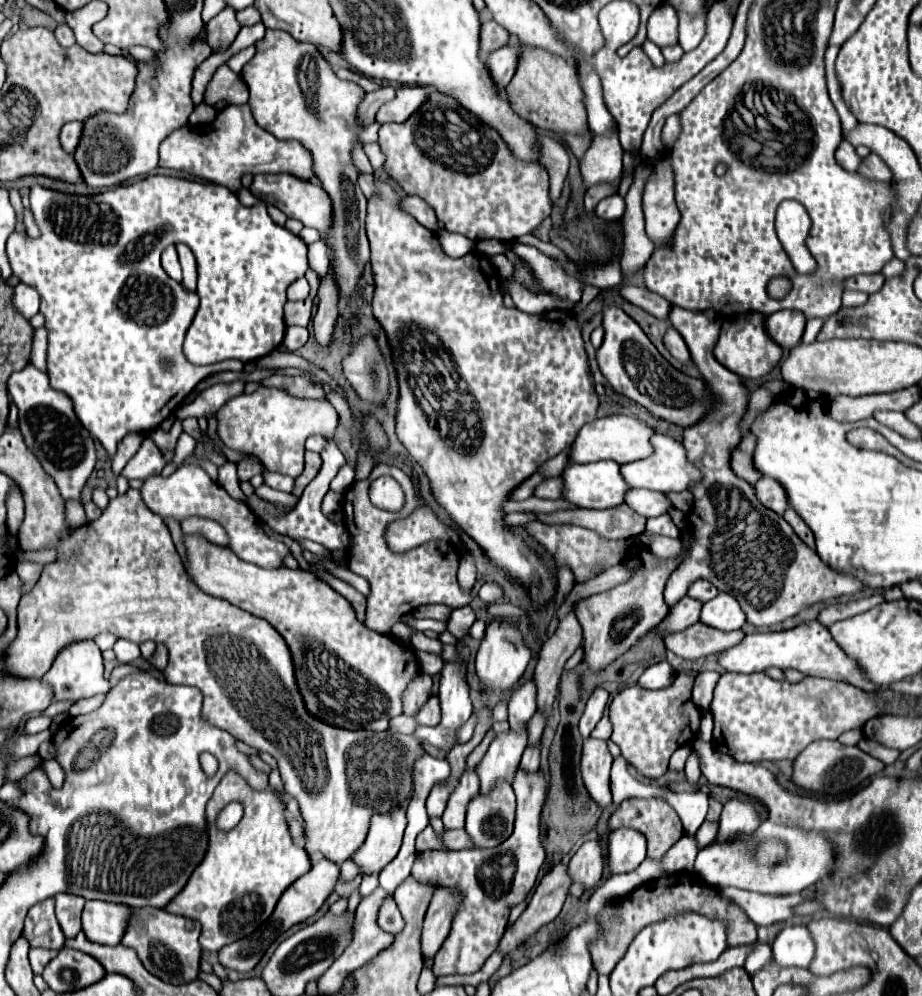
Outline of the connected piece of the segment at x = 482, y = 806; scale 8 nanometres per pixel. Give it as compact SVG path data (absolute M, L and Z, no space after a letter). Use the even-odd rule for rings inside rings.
M498 781L486 795L478 793L466 811L466 831L476 847L496 847L512 833L516 797L508 781Z

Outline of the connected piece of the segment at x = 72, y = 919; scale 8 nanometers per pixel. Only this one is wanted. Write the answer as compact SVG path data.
M72 893L56 895L56 917L58 917L58 923L60 923L66 939L76 937L76 933L82 929L80 915L82 915L84 903L86 903L84 897L76 897Z

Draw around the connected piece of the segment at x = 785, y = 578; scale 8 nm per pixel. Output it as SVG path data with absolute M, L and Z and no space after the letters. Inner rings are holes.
M672 305L668 319L684 337L692 361L704 375L706 385L718 397L718 407L700 423L684 429L684 449L688 461L698 465L702 479L688 487L694 501L686 519L694 541L690 543L686 559L666 583L666 603L674 605L686 595L688 587L696 579L708 579L718 591L730 593L740 603L748 623L766 627L794 617L818 601L864 591L864 583L854 575L830 569L814 549L804 545L782 515L766 509L758 501L750 483L732 473L730 455L742 439L738 423L748 407L748 391L740 383L738 375L720 365L712 353L720 333L716 313L688 311Z

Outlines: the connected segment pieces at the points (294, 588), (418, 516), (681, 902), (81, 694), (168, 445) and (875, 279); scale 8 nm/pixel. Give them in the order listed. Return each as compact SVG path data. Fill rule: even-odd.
M182 535L182 543L186 549L186 575L212 597L220 597L230 601L232 605L250 611L262 619L266 619L286 641L292 663L296 669L296 685L302 693L304 705L308 713L328 725L348 729L348 731L386 731L388 721L402 713L402 693L408 683L420 673L416 665L416 657L408 645L402 645L398 639L390 635L382 635L366 629L358 619L350 603L336 593L328 583L316 579L312 573L304 569L264 569L256 563L248 563L240 559L228 547L220 547L210 543L204 535Z
M430 507L418 509L402 521L394 521L386 531L388 547L394 553L405 553L430 539L446 539L458 543L458 533L454 527L442 523Z
M672 873L672 875L664 875L660 879L652 879L652 881L642 883L638 889L628 893L614 909L604 907L598 913L596 921L600 923L600 935L596 937L596 941L590 941L590 945L588 945L594 969L598 973L606 973L606 975L612 973L616 963L624 957L632 939L646 925L664 921L666 917L686 913L686 911L702 913L702 915L712 917L712 919L726 921L726 943L728 943L728 947L750 945L752 941L756 941L756 925L752 921L748 921L748 917L742 909L738 909L732 903L726 903L722 897L714 897L714 889L710 885L706 885L704 881L700 881L694 873Z
M84 639L84 641L74 641L68 647L64 647L54 663L52 669L44 675L44 681L48 681L54 687L54 695L56 699L84 699L84 697L92 697L96 693L108 693L110 691L110 681L102 677L104 667L102 667L102 653L98 649L98 645L94 643L94 639Z
M176 417L174 427L172 427L168 433L158 427L158 429L148 431L146 435L148 435L148 437L154 441L154 445L164 453L164 451L174 451L174 449L176 449L176 441L178 441L180 433L182 433L182 421Z
M872 273L872 275L856 275L846 279L844 289L856 289L856 291L864 291L868 295L876 293L882 285L884 285L884 275L882 273Z

